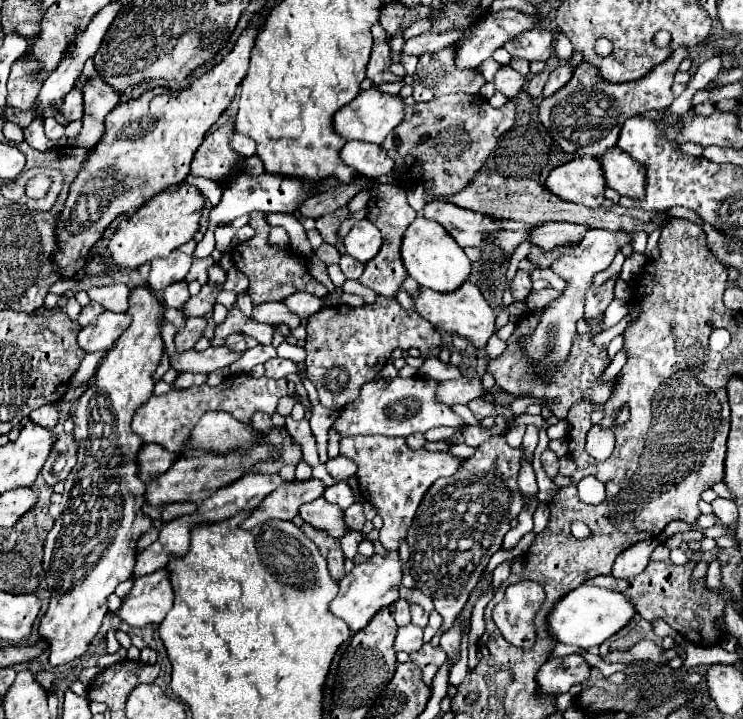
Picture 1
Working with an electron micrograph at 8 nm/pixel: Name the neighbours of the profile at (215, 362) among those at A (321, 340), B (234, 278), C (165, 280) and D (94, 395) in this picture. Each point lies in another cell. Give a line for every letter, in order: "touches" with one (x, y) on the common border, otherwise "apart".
A: apart
B: apart
C: apart
D: touches (162, 337)

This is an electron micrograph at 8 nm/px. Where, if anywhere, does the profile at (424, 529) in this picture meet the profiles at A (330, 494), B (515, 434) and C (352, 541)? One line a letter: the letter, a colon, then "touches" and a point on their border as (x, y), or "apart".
A: apart
B: touches (509, 444)
C: apart

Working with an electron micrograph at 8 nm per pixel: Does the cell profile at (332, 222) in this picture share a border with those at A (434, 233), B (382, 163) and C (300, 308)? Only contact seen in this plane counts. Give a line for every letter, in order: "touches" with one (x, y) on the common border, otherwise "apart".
A: apart
B: apart
C: apart

